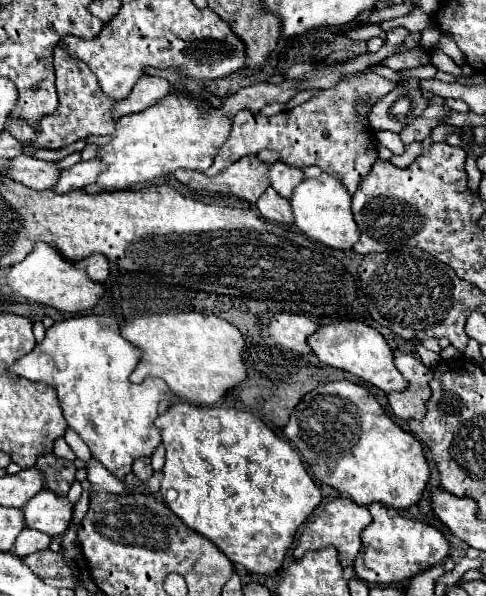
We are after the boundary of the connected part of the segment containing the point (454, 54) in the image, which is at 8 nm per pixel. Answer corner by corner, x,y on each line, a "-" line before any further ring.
441,35
441,39
439,39
437,47
439,47
445,55
449,55
449,57
459,65
459,67
465,67
465,65
467,65
467,63
465,63
463,53
457,49
457,45
455,45
455,41
453,41
453,39
447,39
445,35

